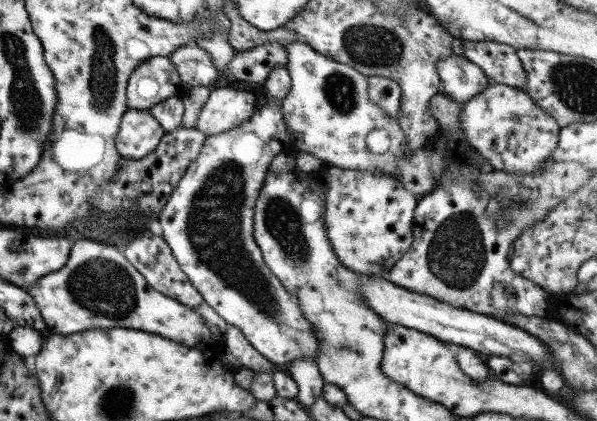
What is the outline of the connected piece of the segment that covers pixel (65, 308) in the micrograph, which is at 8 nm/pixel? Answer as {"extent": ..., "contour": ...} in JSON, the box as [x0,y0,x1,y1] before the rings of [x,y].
{"extent":[24,239,213,351],"contour":[[[90,239],[76,241],[69,249],[66,263],[58,271],[43,275],[32,287],[24,291],[36,304],[36,309],[45,323],[45,333],[70,335],[85,330],[106,330],[110,327],[149,332],[200,351],[208,350],[213,345],[213,337],[205,329],[202,317],[196,311],[190,311],[178,301],[152,289],[138,270],[118,253],[115,246]]]}

